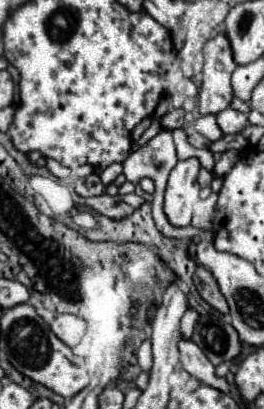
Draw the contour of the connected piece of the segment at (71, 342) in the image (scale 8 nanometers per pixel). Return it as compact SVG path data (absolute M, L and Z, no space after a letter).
M58 314L50 326L52 332L70 348L74 348L86 332L86 322L76 314Z

